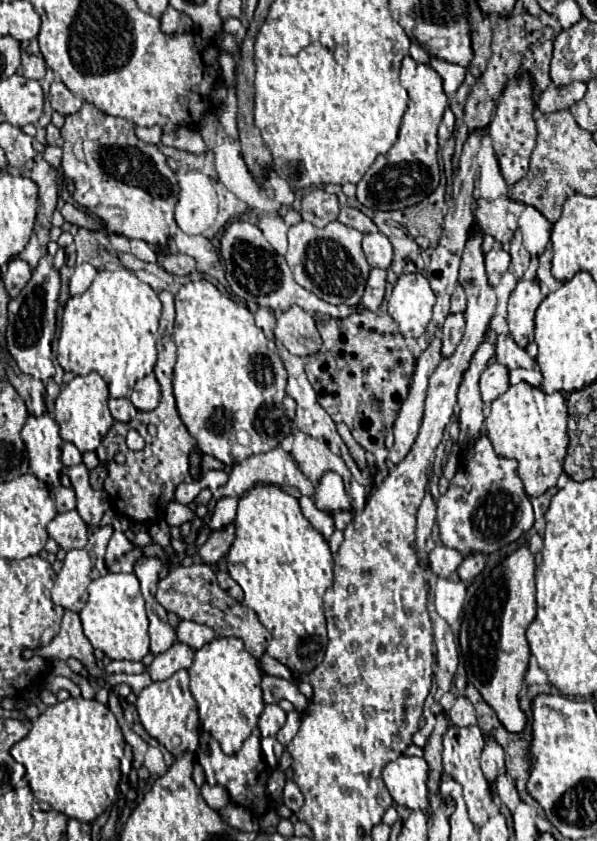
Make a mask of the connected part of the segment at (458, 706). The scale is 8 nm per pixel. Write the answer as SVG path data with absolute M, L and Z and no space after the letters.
M458 696L452 710L450 710L450 722L454 726L472 726L476 724L476 712L474 712L474 706L468 698L464 696Z

